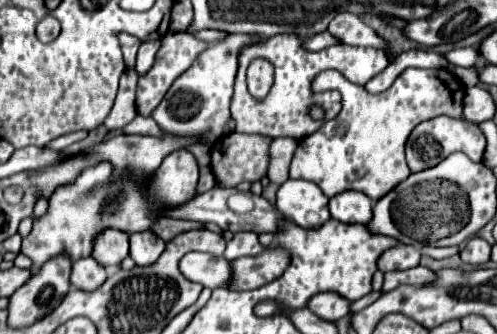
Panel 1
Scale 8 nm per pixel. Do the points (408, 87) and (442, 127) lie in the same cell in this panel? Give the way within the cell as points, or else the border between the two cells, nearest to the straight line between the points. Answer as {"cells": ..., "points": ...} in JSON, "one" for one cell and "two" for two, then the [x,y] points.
{"cells":"two","points":[[412,173],[406,163],[405,146],[409,134],[415,129],[415,126],[418,126],[421,122],[442,116],[457,119]]}

